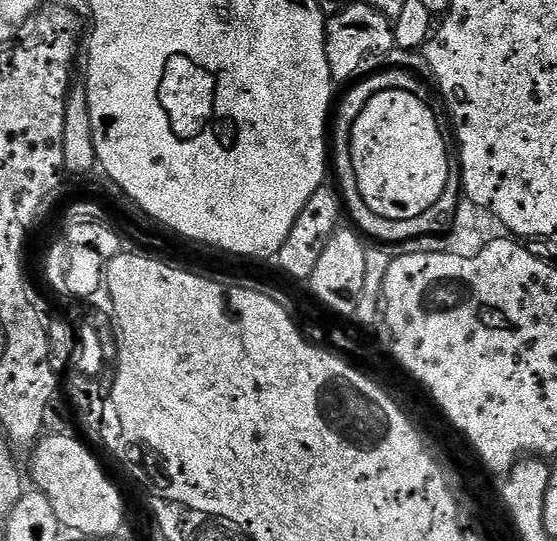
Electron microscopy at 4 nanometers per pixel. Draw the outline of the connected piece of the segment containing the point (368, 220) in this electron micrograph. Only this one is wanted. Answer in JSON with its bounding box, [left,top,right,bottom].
[330,69,456,245]

